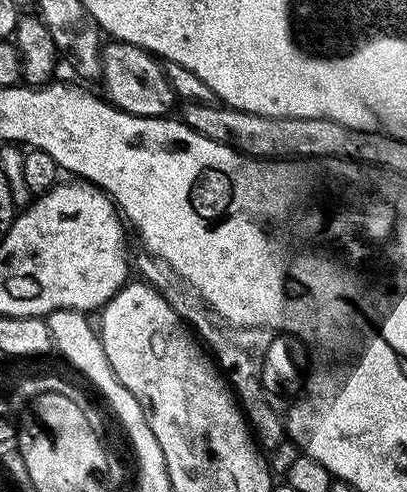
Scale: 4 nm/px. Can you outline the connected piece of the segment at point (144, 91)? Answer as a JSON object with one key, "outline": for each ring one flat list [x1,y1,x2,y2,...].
{"outline":[[108,41,103,44,100,53,100,78,104,83,103,98,119,111,142,117,164,117,169,114,172,103,177,102,176,94,166,81,161,60,150,51,143,51,133,43]]}

